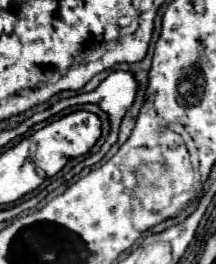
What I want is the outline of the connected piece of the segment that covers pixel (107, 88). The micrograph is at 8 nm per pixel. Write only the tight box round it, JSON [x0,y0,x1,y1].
[48,70,139,193]

